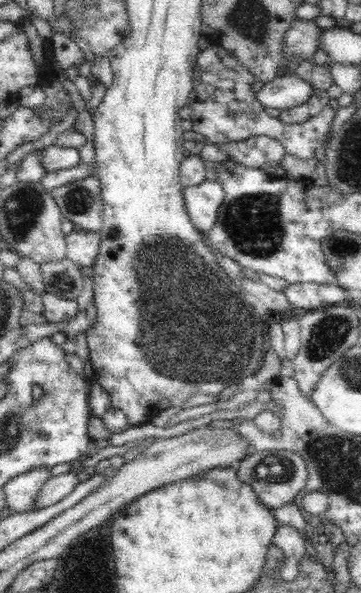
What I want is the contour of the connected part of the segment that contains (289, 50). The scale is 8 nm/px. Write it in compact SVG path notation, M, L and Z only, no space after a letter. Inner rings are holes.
M297 18L284 37L284 52L288 57L311 59L320 48L320 37L325 31L315 21Z

